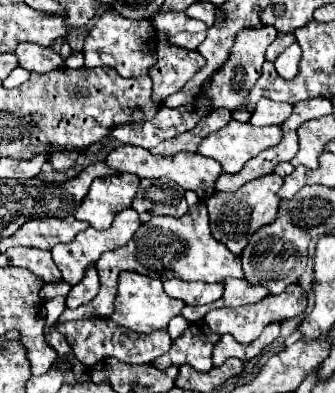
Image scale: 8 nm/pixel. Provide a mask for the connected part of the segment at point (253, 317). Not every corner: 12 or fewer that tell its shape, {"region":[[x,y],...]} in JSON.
{"region":[[299,284],[241,308],[205,314],[205,324],[237,342],[253,342],[271,322],[299,316],[307,294]]}

